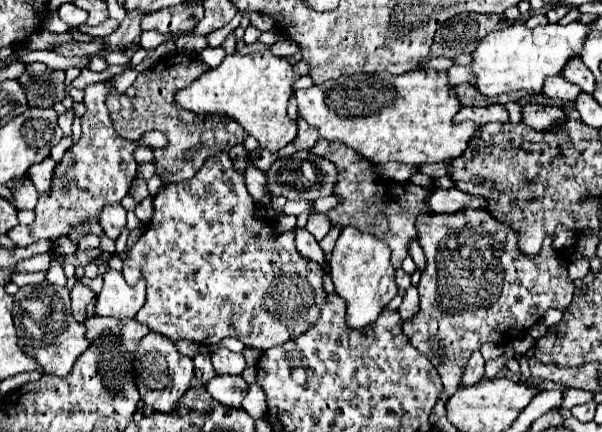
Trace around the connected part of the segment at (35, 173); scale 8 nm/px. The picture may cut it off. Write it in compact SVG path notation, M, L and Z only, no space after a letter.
M46 158L46 160L42 160L40 164L30 166L30 170L28 170L26 176L34 182L34 186L36 186L36 190L38 190L40 194L44 194L44 192L50 190L50 178L52 178L54 166L56 166L56 162L54 162L52 158Z

